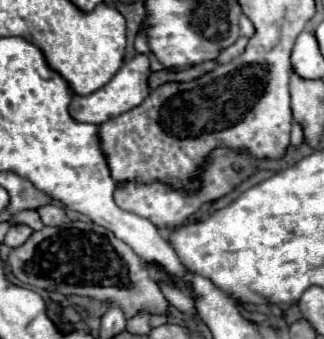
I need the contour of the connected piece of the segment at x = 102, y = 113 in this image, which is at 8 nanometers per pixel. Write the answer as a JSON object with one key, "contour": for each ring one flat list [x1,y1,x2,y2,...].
{"contour":[[137,55,135,59,123,63,123,67,117,71,117,75,107,83,103,85,101,89,85,95,85,97,79,97,79,95,73,95,71,99,71,105,69,105,69,115,79,121,79,123,93,123,93,125,101,125,113,117,119,117,121,113,127,113,131,111,133,107,137,107,147,95,149,95,149,85,147,85,147,77,149,77,149,59,147,55]]}

